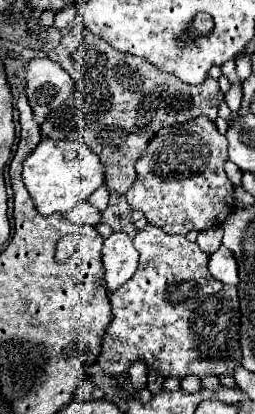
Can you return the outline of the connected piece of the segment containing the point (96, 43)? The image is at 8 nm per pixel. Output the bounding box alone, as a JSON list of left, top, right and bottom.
[42,27,224,195]

